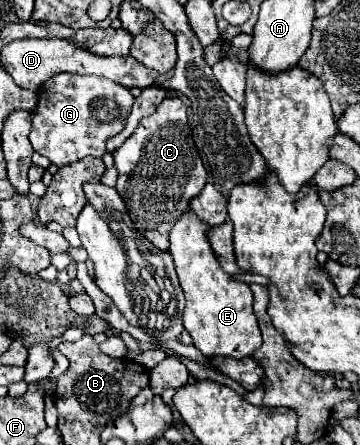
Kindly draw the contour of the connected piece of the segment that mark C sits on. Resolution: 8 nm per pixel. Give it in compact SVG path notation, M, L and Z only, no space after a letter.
M166 97L156 113L144 117L138 129L112 155L120 173L116 191L124 199L136 229L156 249L168 251L168 233L176 217L188 209L190 201L206 185L206 169L194 147L184 103Z

